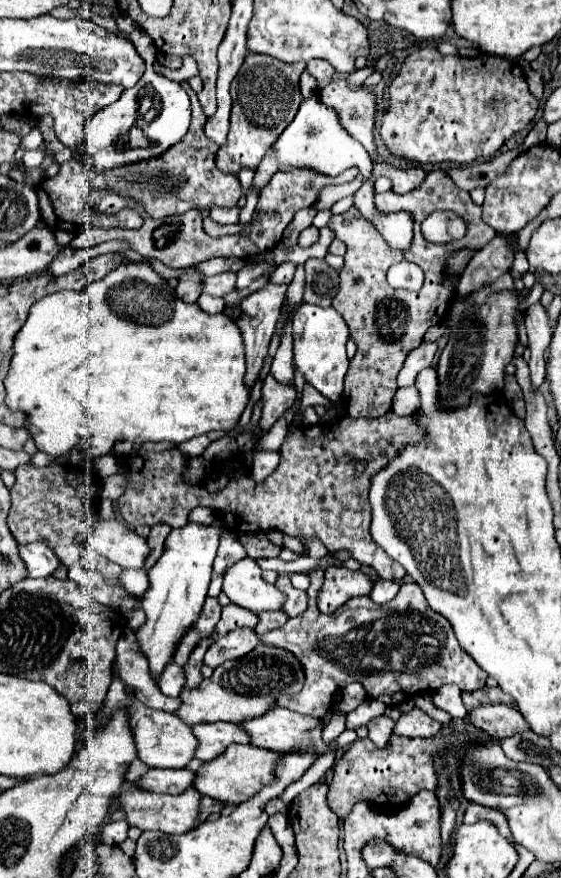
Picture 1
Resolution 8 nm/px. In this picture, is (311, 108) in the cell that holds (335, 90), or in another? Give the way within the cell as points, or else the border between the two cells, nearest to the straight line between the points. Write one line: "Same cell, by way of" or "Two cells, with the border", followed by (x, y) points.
Two cells, with the border (317, 96), (322, 100), (322, 103), (325, 103), (328, 107), (333, 107), (338, 112), (339, 122), (342, 124), (342, 127), (359, 141)

